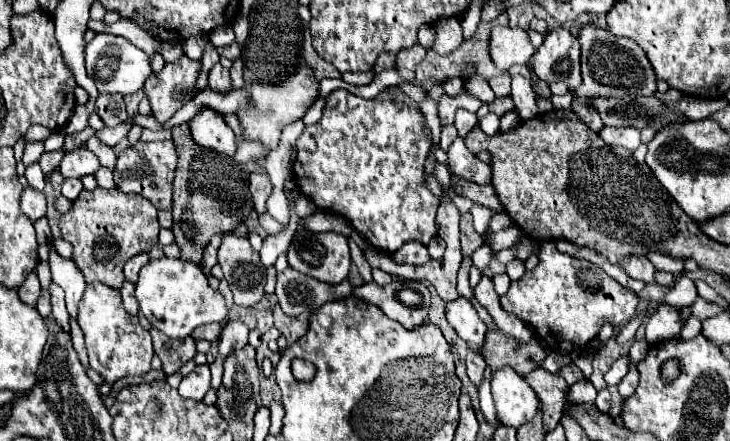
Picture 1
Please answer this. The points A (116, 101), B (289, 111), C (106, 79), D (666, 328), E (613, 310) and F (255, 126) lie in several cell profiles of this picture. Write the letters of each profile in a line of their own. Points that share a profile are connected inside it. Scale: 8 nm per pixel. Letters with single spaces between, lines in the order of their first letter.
A
B F
C
D
E

